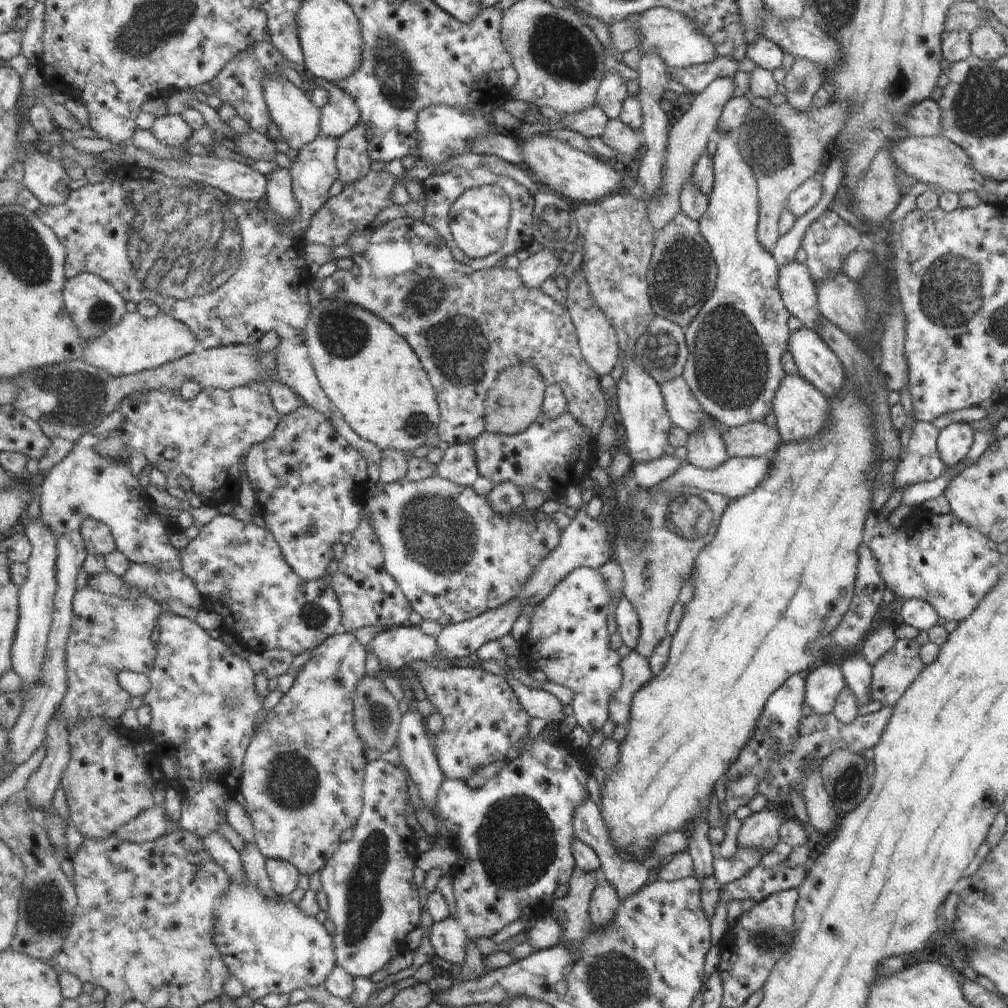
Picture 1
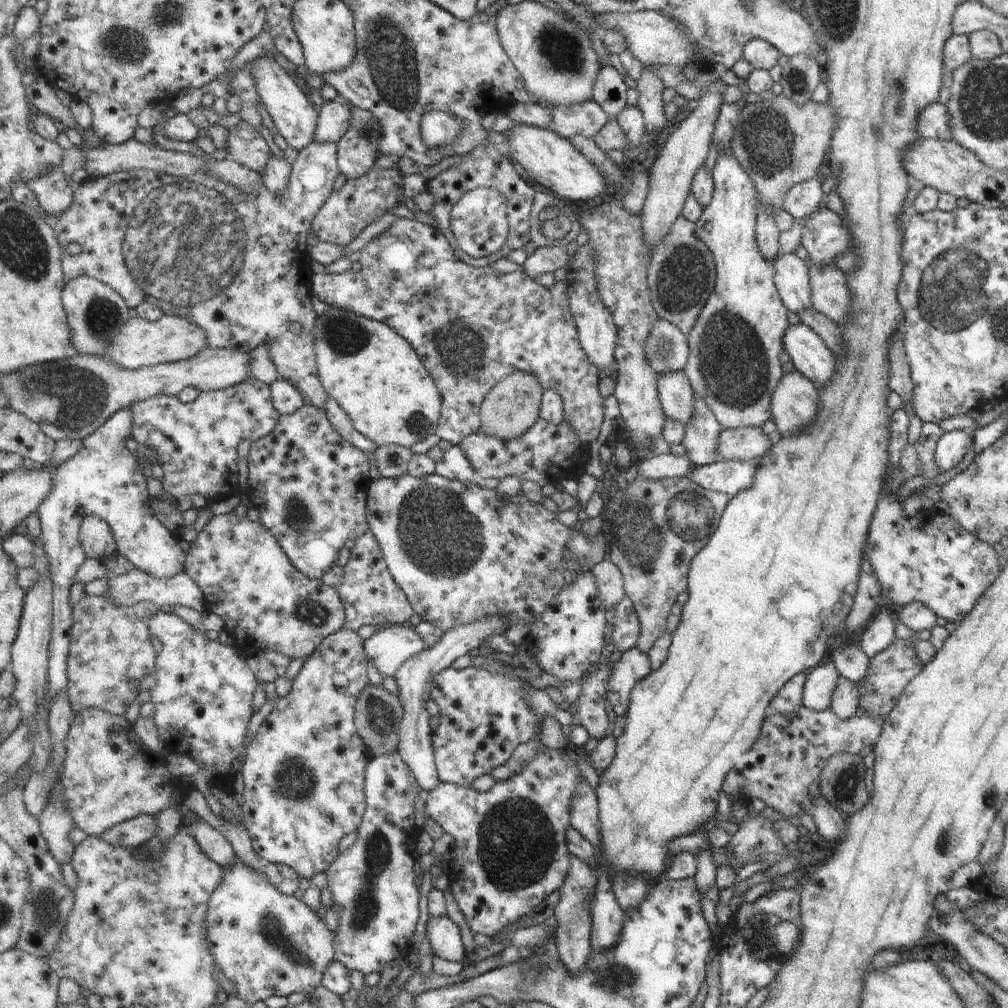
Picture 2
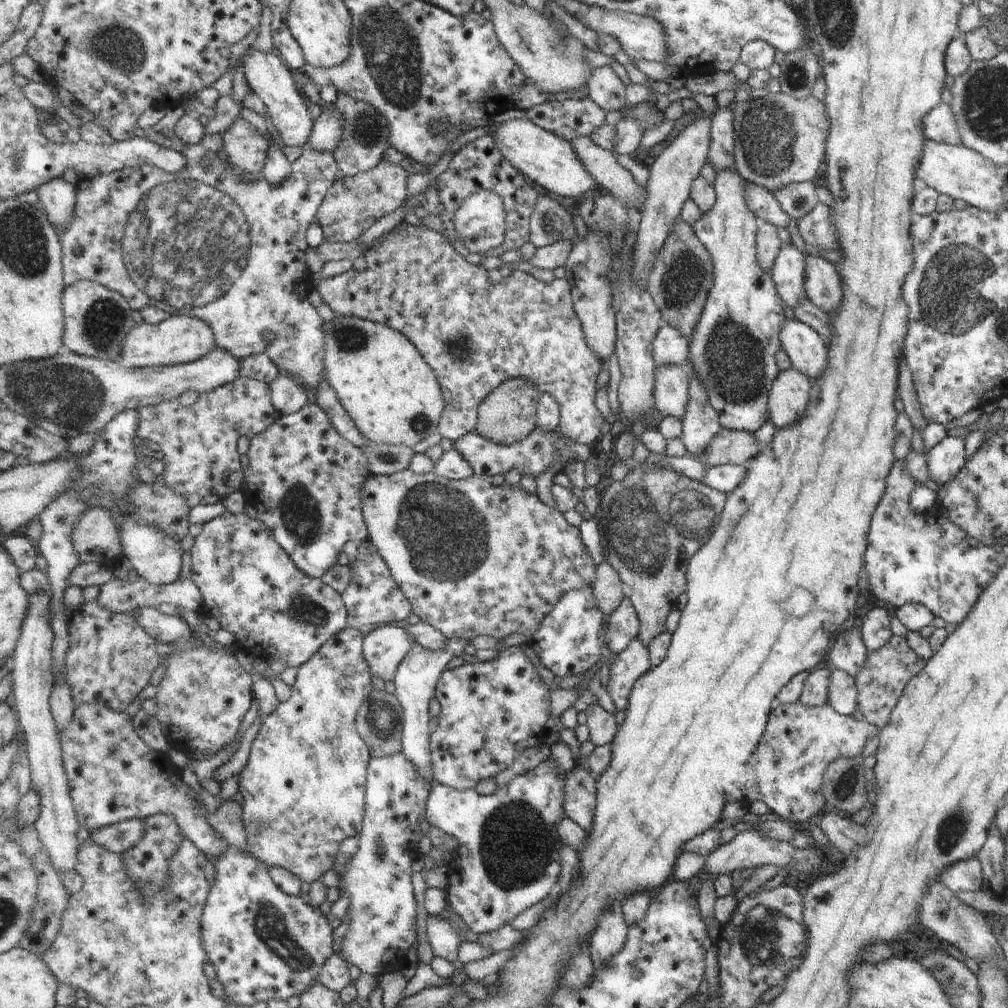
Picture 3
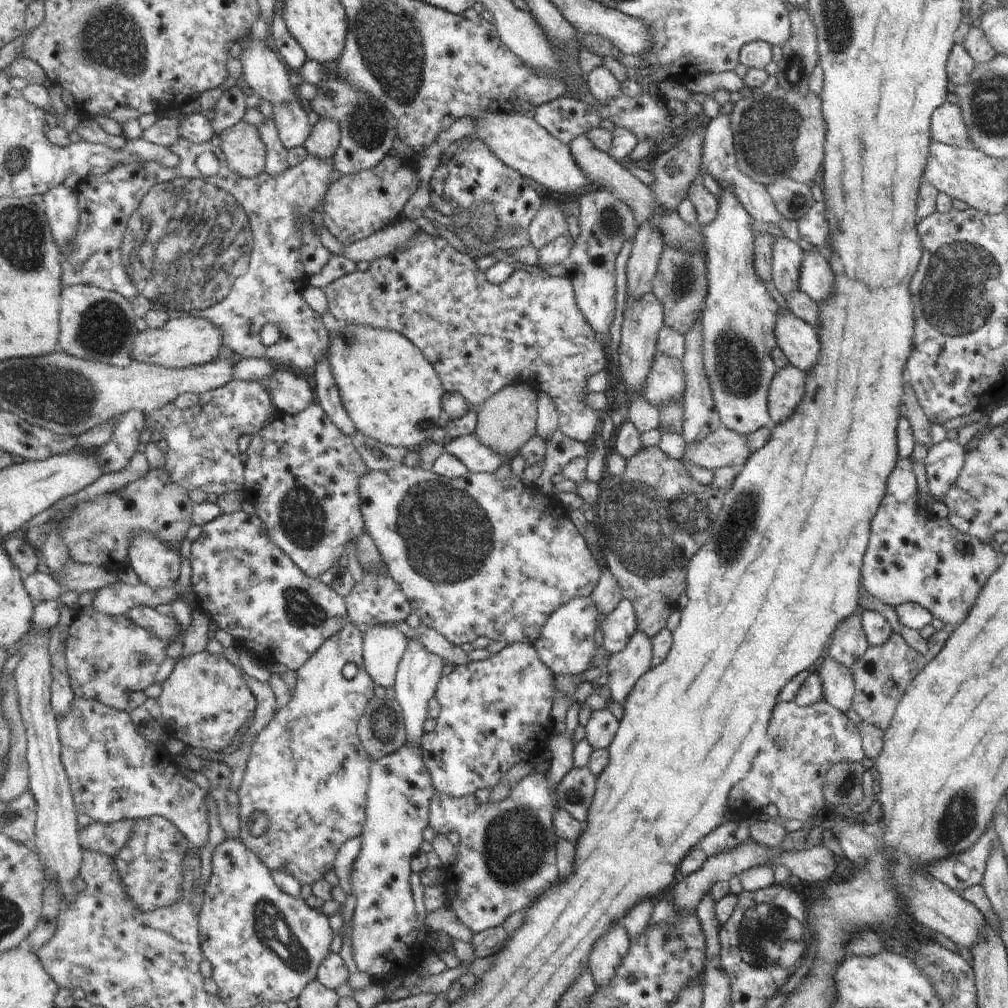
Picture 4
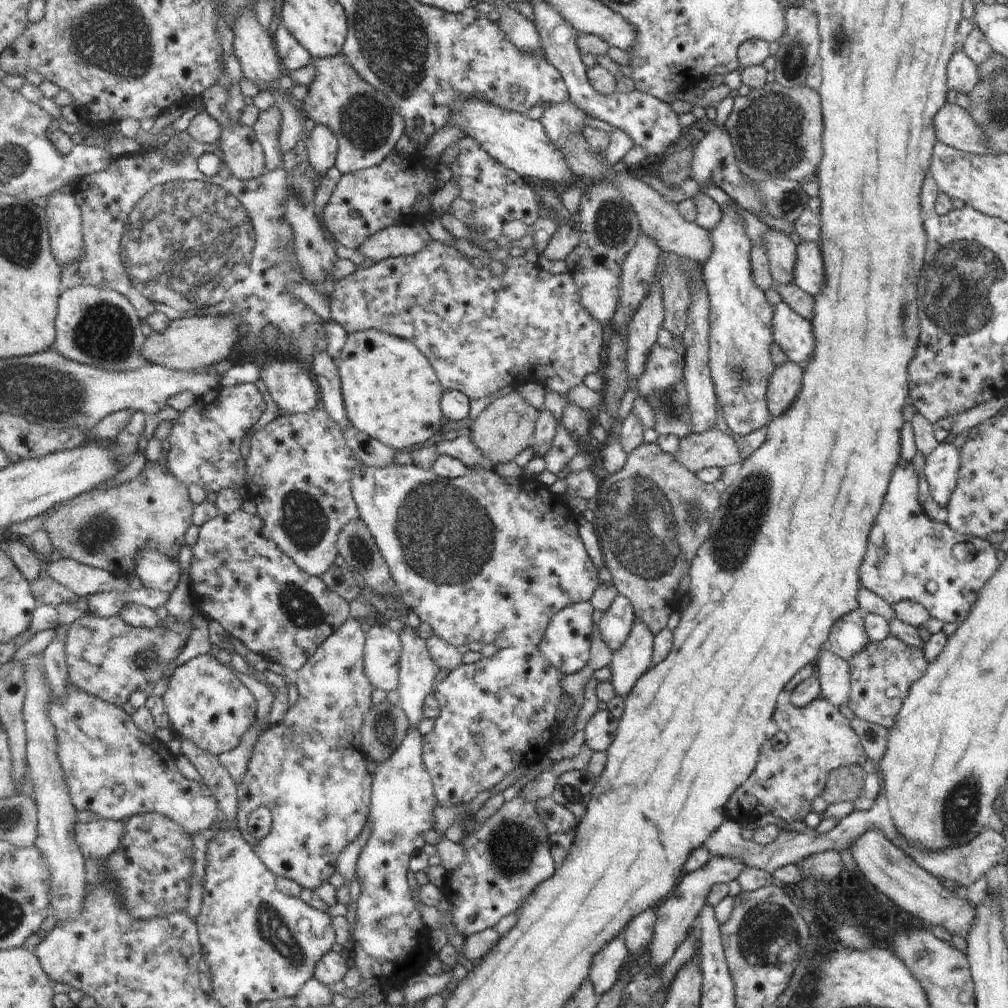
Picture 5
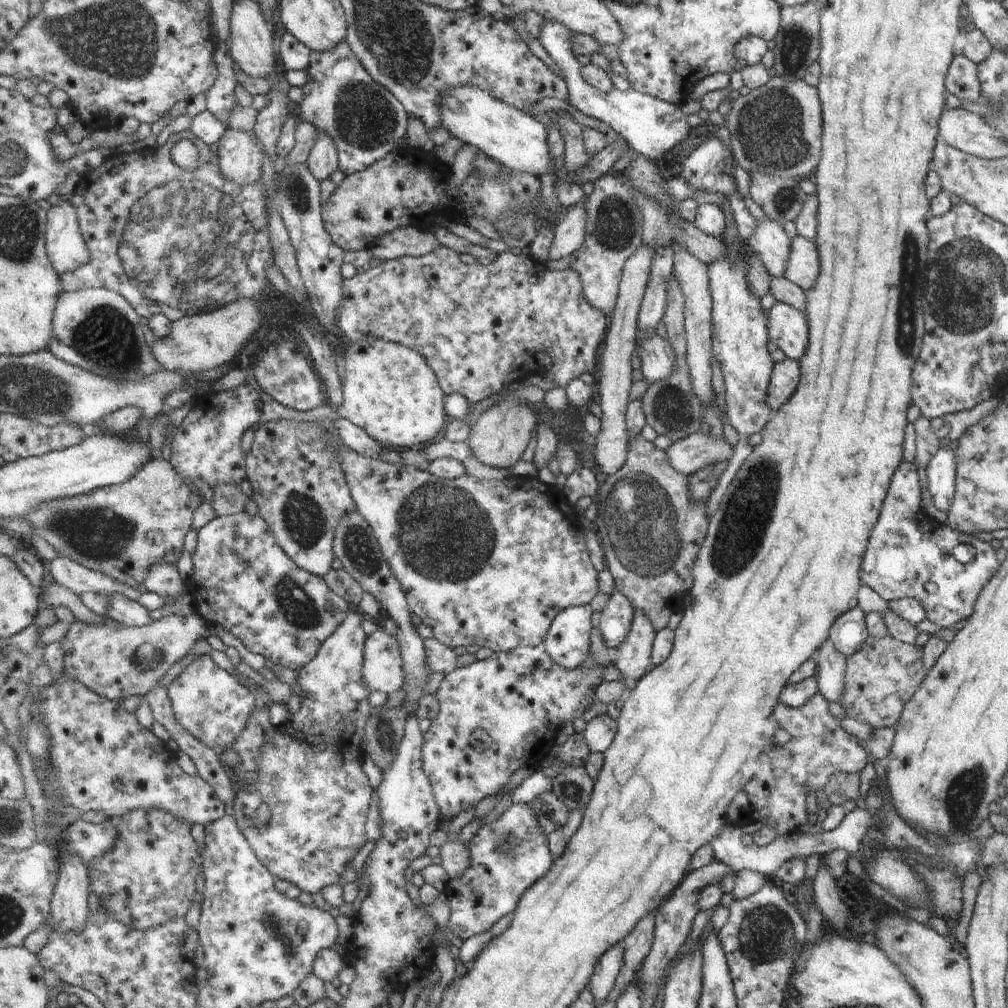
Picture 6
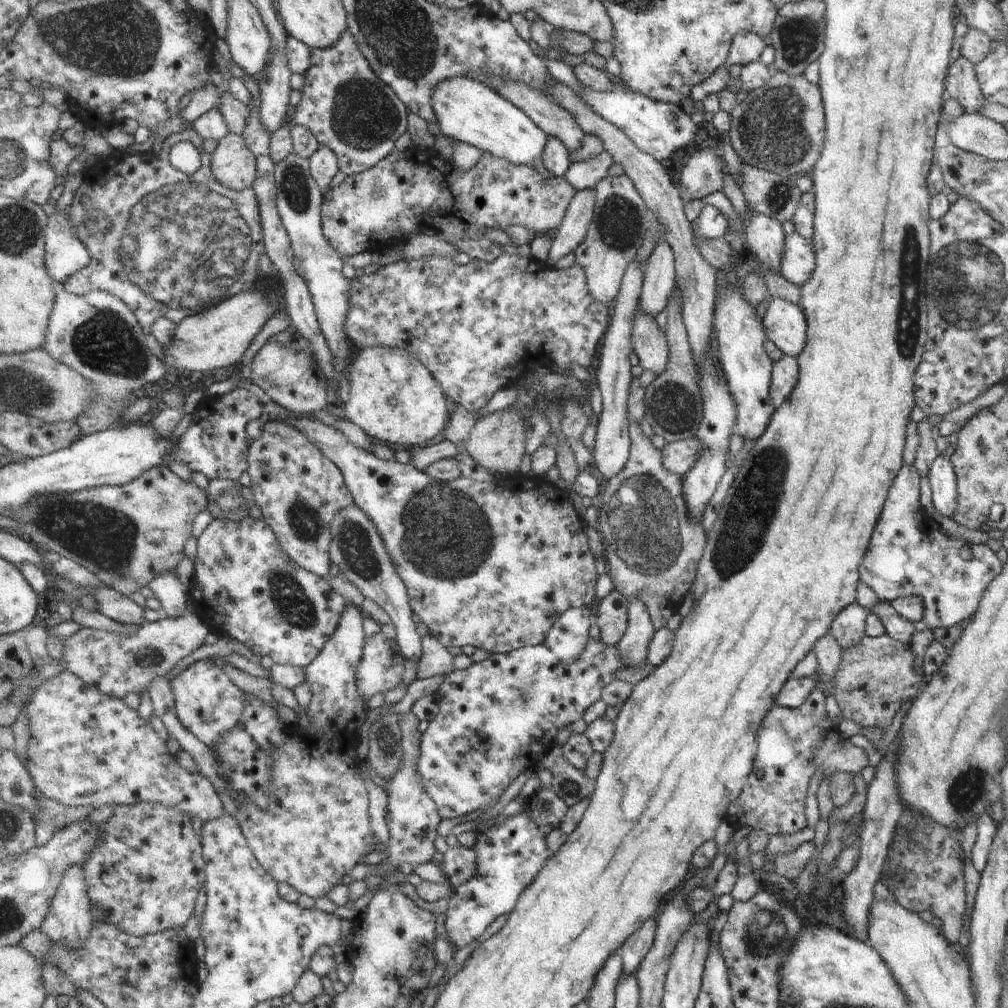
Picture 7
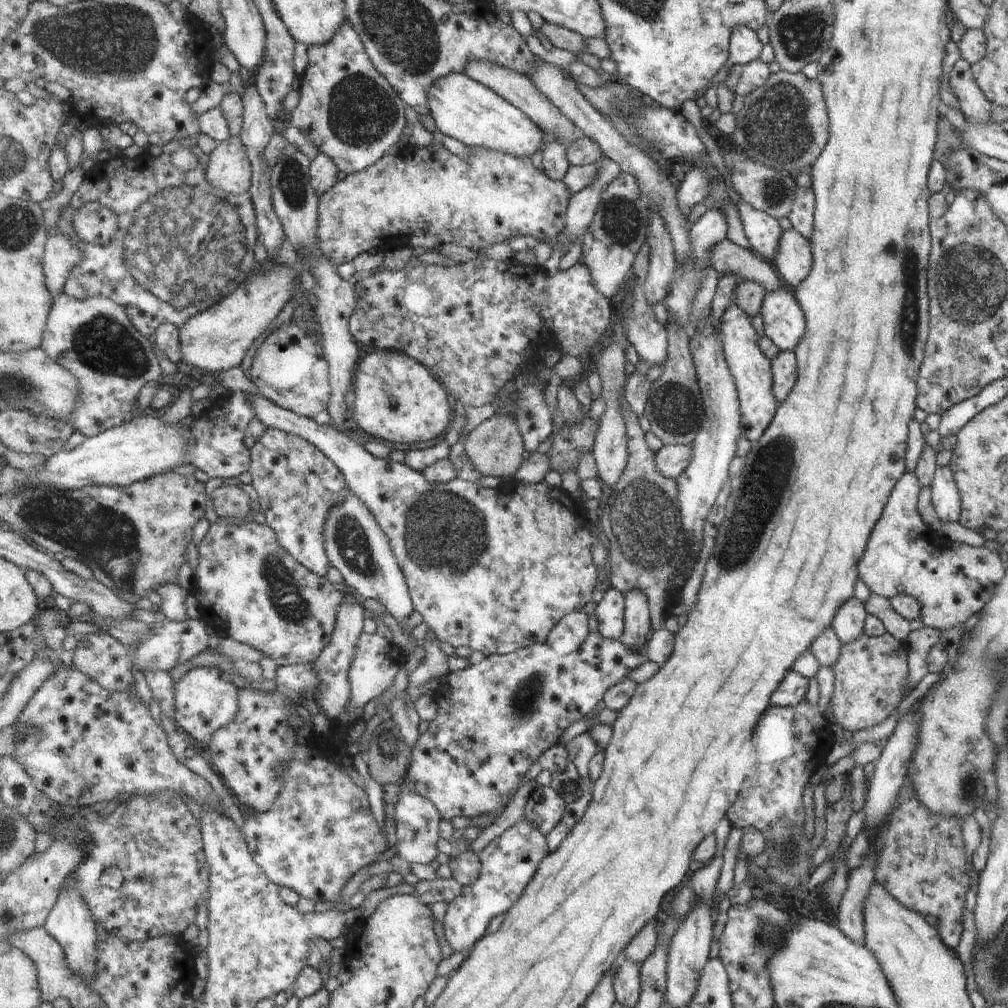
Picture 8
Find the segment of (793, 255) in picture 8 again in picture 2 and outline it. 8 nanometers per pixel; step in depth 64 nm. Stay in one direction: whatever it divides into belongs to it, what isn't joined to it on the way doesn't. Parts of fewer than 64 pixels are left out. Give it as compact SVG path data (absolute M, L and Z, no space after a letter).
M811 258L804 260L811 290L811 306L831 319L831 322L843 324L845 312L849 314L851 294L845 284L845 276L832 264L813 264Z

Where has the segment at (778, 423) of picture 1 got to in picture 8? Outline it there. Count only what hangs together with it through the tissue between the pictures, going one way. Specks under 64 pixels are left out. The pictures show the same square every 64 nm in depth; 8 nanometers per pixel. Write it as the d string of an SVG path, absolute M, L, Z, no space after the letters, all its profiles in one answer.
M777 352L777 356L770 360L771 392L776 404L783 402L795 378L797 378L796 358L793 352Z

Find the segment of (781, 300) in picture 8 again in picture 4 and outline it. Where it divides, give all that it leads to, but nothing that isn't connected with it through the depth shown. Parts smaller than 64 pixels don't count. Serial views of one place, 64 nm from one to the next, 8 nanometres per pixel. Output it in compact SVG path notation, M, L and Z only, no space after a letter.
M778 308L774 318L776 346L781 349L788 364L804 373L817 364L819 340L817 331L809 323L799 320L789 310Z

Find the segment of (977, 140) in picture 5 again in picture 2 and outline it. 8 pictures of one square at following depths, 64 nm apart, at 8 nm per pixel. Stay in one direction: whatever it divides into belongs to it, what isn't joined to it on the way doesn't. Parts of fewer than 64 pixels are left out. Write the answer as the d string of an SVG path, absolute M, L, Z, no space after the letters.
M934 102L917 114L917 135L925 139L951 141L951 132L947 124L947 112L944 104Z

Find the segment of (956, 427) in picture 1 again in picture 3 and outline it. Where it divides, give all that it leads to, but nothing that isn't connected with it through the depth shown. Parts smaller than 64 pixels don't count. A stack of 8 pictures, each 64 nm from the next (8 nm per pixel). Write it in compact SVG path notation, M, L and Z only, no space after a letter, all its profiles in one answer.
M945 435L941 442L924 454L928 478L938 488L947 484L951 478L955 478L955 474L963 468L963 463L966 461L963 443L961 437Z

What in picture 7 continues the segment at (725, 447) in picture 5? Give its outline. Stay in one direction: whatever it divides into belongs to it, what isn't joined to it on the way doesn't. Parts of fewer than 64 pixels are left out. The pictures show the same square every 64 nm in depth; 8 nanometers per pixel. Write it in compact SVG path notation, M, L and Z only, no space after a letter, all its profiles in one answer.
M695 439L668 443L662 450L663 464L669 472L683 477L689 470L693 470L695 462L698 461L699 452L701 448Z

